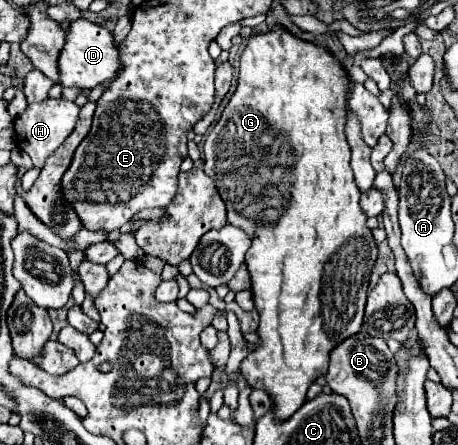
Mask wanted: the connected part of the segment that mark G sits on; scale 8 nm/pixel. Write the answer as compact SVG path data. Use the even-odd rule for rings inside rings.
M275 27L269 33L257 33L249 39L243 55L241 55L241 65L239 65L239 83L237 91L229 99L219 123L213 127L213 131L207 135L205 145L203 145L203 155L205 155L205 173L215 181L221 199L227 205L227 217L229 223L243 229L253 245L247 251L247 269L251 275L251 295L255 309L259 313L259 343L257 347L241 361L241 375L249 383L251 389L263 389L265 393L271 395L273 407L271 411L275 413L277 421L287 421L305 401L307 401L307 389L309 385L327 373L329 365L329 353L347 337L353 337L361 331L363 323L363 309L365 309L365 297L369 289L369 273L375 265L377 259L377 245L371 237L371 229L367 229L363 217L363 211L359 209L359 189L353 181L353 173L349 167L349 145L345 141L345 121L347 121L347 111L345 111L345 89L347 89L347 73L341 67L339 59L327 53L323 47L315 43L307 43L285 31L283 27Z

